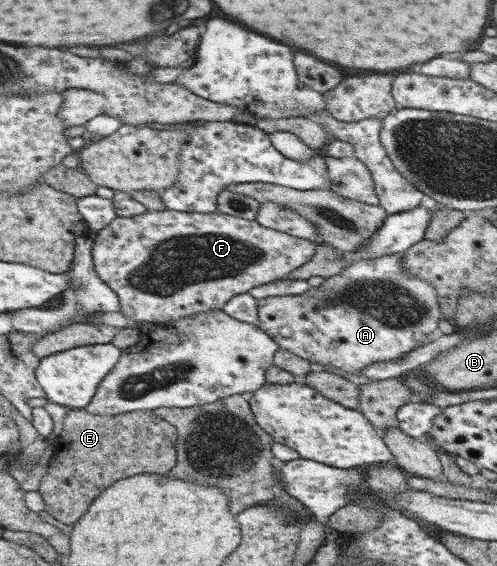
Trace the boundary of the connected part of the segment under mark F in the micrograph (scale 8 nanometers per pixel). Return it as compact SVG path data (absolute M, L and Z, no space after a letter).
M166 209L165 211L150 210L149 212L134 217L118 216L116 219L113 219L110 222L110 225L107 225L106 227L104 227L104 229L98 231L97 242L95 243L95 249L93 254L95 255L95 268L97 269L97 272L101 275L102 279L106 280L116 290L116 293L119 295L121 304L123 305L123 307L121 307L120 312L122 312L127 318L135 319L137 322L157 324L157 326L160 327L160 325L163 322L172 321L173 319L182 319L183 317L186 316L196 315L197 313L203 313L203 311L205 312L212 309L221 309L221 307L224 306L232 297L235 297L238 294L247 293L247 291L252 289L253 287L268 282L273 282L276 279L280 279L284 277L286 273L291 272L293 269L300 267L303 263L310 261L310 259L312 259L312 256L314 255L315 249L316 249L316 241L314 240L310 241L307 239L297 238L296 236L288 235L282 231L276 231L272 228L264 227L263 224L258 223L256 220L247 220L239 217L232 217L231 215L226 215L225 213L218 212L218 211L216 211L215 213L194 213L194 212L182 212L182 211L173 211L173 210Z

